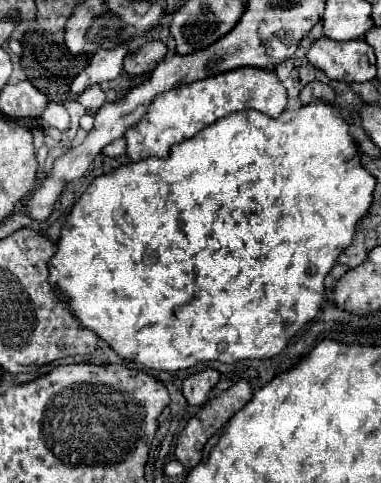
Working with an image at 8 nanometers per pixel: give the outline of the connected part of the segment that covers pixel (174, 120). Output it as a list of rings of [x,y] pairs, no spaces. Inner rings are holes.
[[[237,68],[231,72],[223,72],[205,80],[197,80],[191,84],[175,86],[173,90],[161,92],[153,98],[143,118],[131,126],[123,138],[127,142],[127,158],[131,162],[139,162],[145,158],[167,158],[171,146],[195,136],[205,126],[213,124],[227,114],[241,110],[257,110],[271,118],[279,116],[287,106],[287,90],[283,96],[283,84],[277,74],[271,70],[259,68]],[[135,148],[135,152],[131,152]]]

